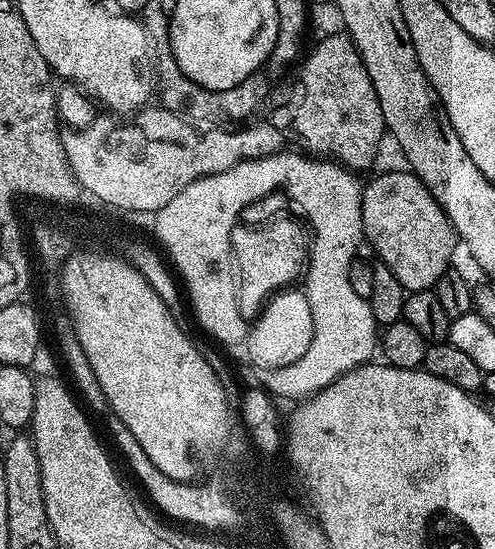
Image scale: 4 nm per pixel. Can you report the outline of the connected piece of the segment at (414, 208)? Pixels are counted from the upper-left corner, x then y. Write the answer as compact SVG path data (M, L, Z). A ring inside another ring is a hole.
M411 170L404 171L384 171L377 179L372 179L369 183L363 184L360 196L362 197L362 225L364 226L364 239L376 250L375 258L381 263L385 263L398 277L398 281L403 285L405 292L409 291L431 291L435 288L436 282L444 276L444 272L449 270L452 254L458 251L458 236L452 223L446 217L446 213L434 201L434 197L422 185L422 181L417 175L413 175Z

